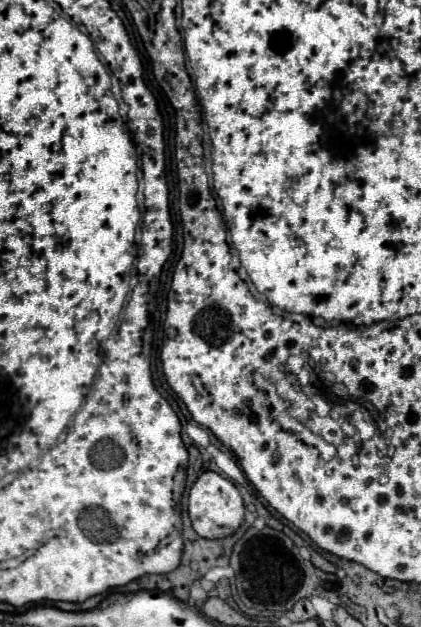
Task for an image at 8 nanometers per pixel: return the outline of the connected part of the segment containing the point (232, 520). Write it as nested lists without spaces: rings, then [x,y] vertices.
[[[204,472],[196,478],[188,496],[188,514],[192,528],[202,538],[226,538],[234,534],[244,521],[246,508],[238,488],[224,476],[216,472]]]

